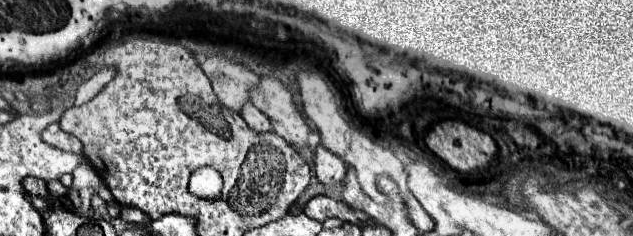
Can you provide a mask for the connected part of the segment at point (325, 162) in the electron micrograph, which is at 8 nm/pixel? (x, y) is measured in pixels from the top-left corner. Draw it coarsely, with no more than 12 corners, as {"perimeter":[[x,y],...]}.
{"perimeter":[[319,145],[315,173],[323,185],[343,183],[347,167]]}

